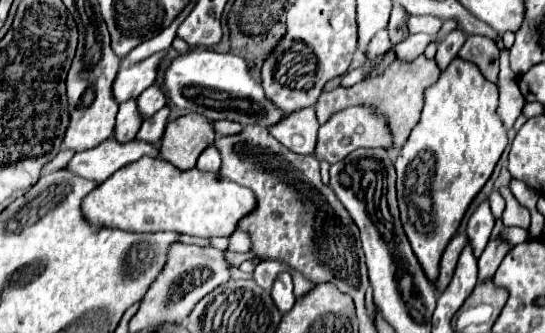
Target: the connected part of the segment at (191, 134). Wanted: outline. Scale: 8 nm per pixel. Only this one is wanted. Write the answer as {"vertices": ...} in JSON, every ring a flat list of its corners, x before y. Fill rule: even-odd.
{"vertices":[[196,113,168,121,160,139,160,159,188,171,196,165,198,155,214,141,212,123]]}

